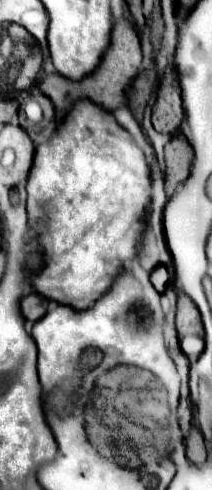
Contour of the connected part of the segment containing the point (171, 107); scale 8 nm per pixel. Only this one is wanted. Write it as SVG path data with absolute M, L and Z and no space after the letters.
M169 69L161 81L157 103L153 107L153 127L157 133L175 135L183 121L181 89L173 69Z

